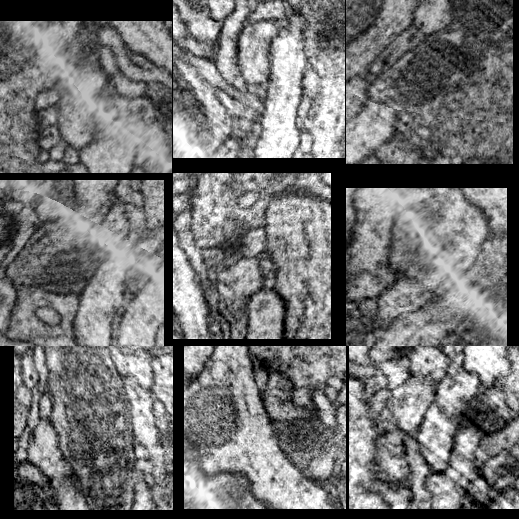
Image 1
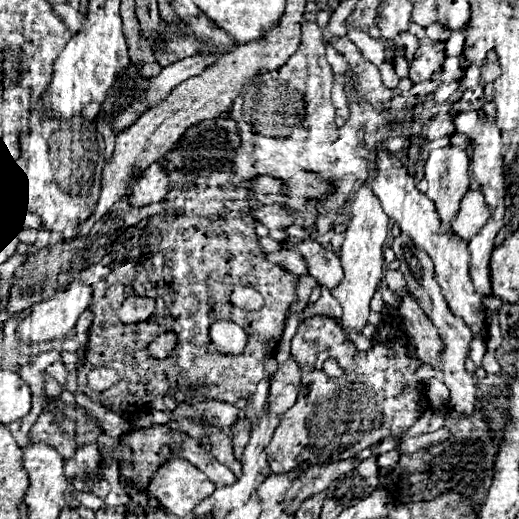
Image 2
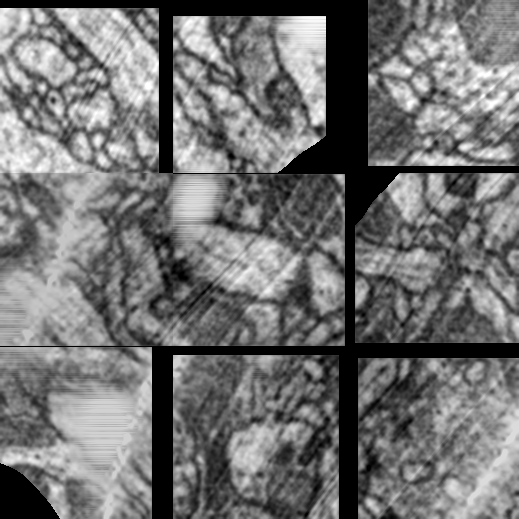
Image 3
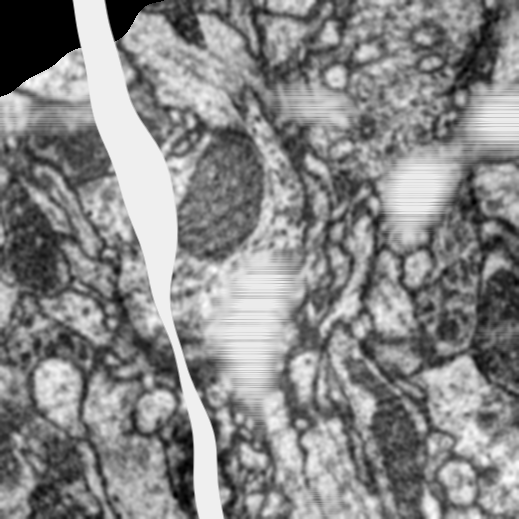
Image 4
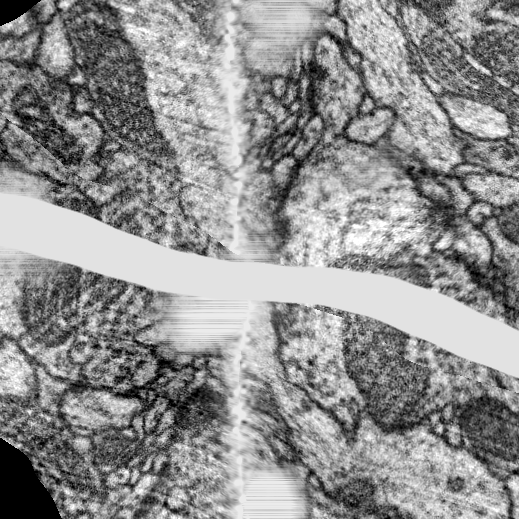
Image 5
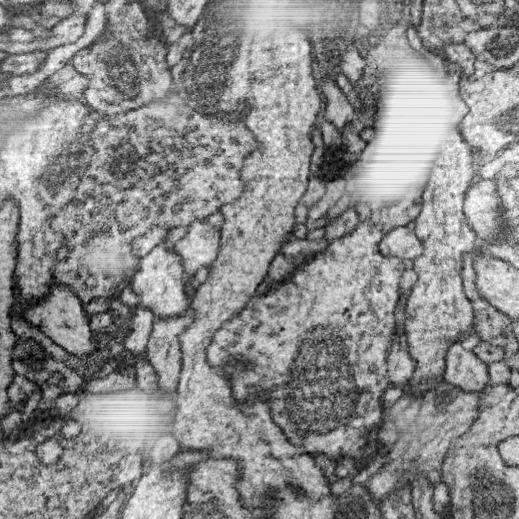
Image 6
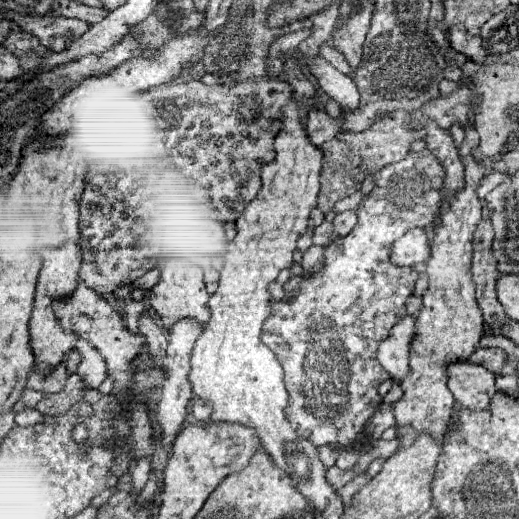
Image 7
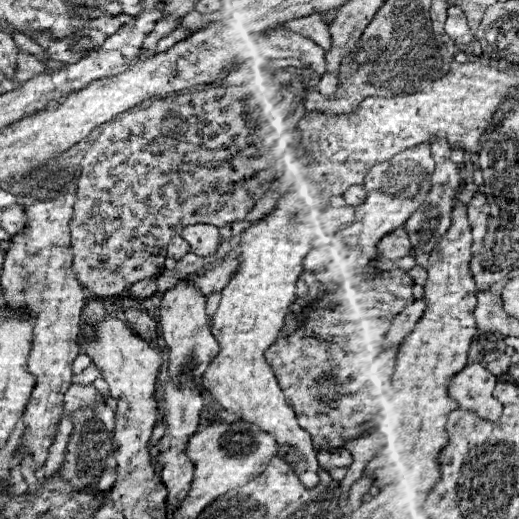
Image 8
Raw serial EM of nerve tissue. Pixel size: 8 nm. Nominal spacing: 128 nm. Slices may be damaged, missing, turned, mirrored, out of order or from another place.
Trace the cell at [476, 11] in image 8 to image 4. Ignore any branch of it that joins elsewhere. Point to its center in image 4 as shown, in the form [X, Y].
[150, 512]

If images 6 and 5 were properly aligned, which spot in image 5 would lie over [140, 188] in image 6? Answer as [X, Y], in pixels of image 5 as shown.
[134, 296]

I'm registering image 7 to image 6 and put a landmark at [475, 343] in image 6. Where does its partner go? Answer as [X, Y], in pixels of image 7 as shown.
[478, 350]

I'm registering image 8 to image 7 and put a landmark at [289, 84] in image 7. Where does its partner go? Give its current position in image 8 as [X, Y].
[285, 77]

